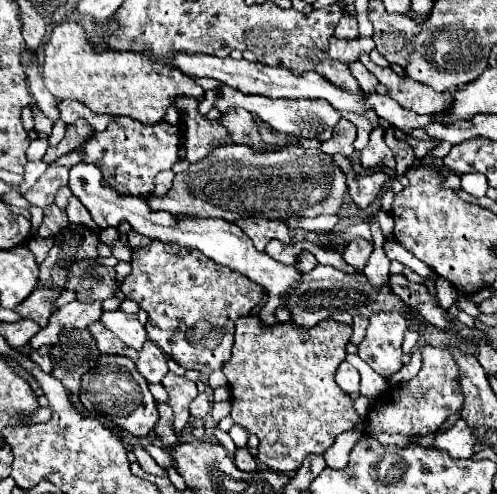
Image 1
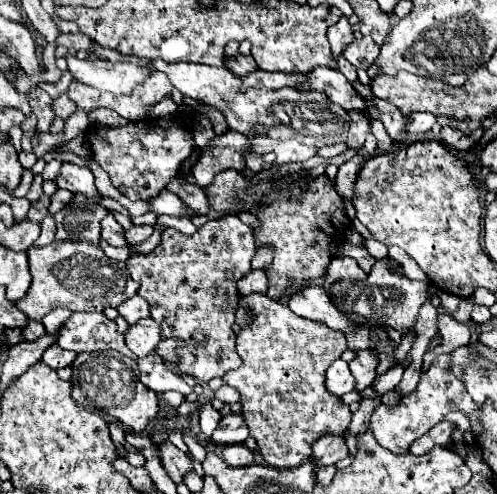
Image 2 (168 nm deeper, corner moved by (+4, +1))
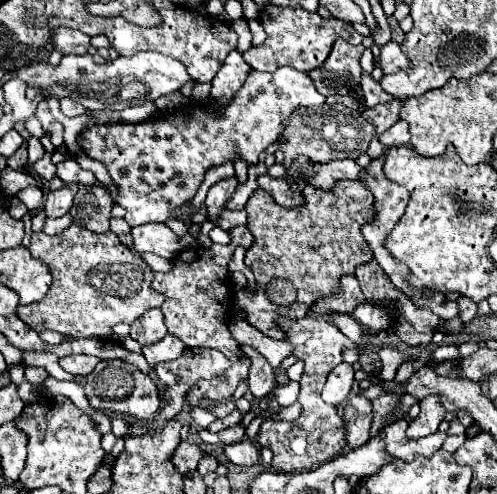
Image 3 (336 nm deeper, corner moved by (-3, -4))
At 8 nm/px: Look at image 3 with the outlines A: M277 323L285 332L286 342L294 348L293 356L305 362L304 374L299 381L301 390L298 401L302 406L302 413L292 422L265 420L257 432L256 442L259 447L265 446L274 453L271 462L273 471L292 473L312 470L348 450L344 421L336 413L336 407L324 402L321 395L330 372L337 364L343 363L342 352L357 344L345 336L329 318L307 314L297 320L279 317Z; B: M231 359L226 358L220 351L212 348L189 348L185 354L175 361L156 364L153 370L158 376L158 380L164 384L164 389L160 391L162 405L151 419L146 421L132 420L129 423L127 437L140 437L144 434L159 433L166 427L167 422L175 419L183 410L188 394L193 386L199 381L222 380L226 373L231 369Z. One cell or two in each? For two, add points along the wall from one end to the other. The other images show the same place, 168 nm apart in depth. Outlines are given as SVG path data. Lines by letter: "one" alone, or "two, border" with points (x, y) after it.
A: one
B: one

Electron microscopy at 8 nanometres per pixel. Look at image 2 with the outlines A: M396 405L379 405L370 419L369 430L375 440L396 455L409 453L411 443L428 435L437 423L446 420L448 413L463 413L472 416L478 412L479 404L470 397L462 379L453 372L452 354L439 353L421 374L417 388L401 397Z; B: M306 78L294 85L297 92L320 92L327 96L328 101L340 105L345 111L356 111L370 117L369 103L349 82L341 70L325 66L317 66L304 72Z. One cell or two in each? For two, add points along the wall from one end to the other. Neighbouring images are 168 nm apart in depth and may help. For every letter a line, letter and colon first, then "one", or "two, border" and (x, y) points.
A: one
B: one

